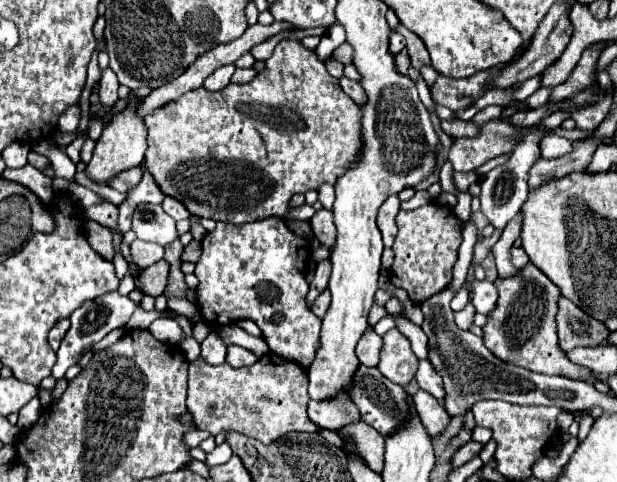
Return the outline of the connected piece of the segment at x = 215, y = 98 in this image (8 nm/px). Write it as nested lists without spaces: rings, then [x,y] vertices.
[[[281,40],[253,82],[229,84],[217,92],[201,86],[145,116],[145,124],[149,130],[145,168],[161,192],[181,200],[191,214],[233,224],[277,216],[305,238],[311,236],[311,226],[289,216],[291,196],[319,190],[321,184],[335,186],[337,176],[361,160],[361,106],[341,90],[337,78],[329,76],[315,50],[307,50],[299,40]]]

